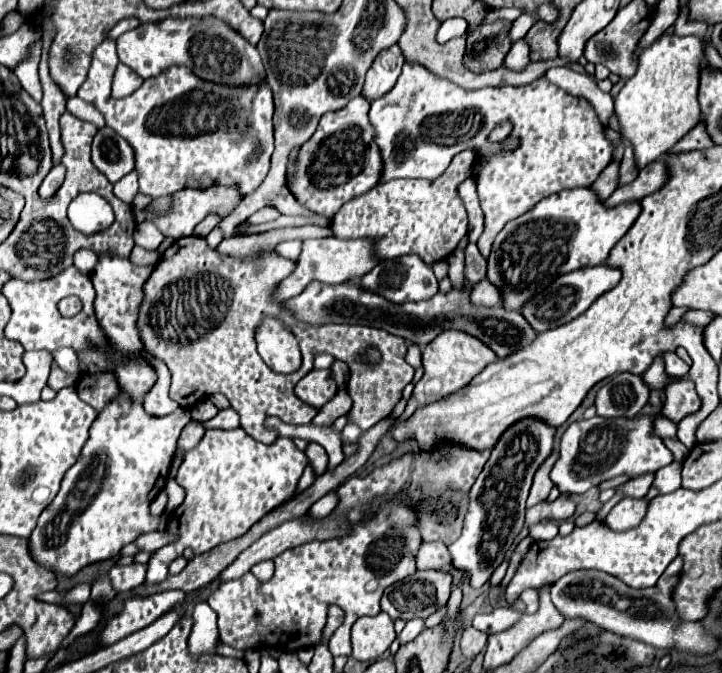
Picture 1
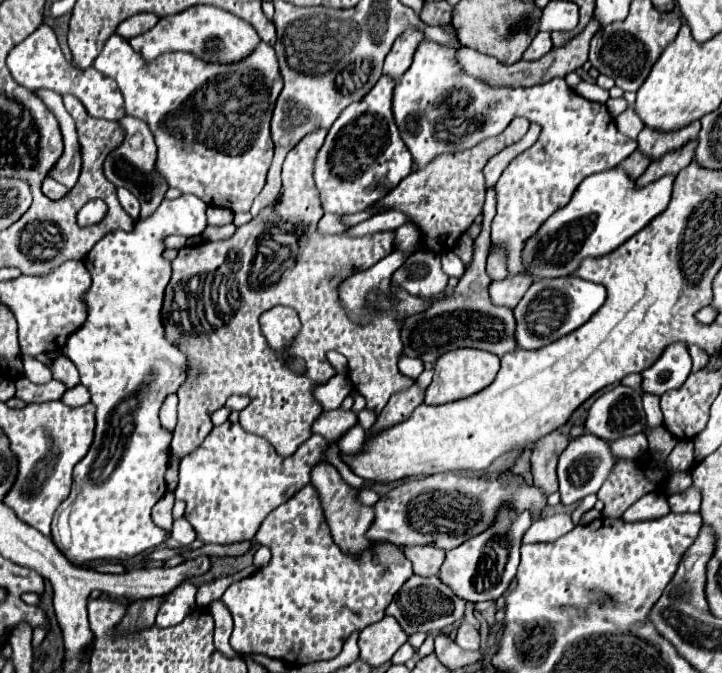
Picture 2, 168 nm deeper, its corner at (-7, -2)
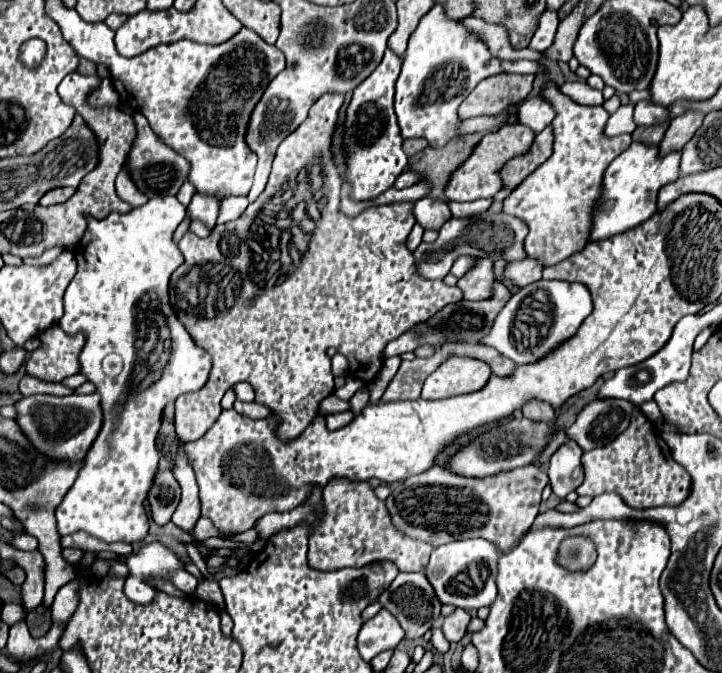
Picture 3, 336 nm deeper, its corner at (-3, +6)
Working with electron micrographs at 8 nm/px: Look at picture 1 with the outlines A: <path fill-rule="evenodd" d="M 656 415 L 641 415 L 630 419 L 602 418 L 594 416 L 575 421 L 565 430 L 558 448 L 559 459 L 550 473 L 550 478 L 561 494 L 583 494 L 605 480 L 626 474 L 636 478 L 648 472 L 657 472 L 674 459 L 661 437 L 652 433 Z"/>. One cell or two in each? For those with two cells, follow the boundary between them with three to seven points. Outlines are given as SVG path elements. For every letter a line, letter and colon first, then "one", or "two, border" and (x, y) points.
A: one

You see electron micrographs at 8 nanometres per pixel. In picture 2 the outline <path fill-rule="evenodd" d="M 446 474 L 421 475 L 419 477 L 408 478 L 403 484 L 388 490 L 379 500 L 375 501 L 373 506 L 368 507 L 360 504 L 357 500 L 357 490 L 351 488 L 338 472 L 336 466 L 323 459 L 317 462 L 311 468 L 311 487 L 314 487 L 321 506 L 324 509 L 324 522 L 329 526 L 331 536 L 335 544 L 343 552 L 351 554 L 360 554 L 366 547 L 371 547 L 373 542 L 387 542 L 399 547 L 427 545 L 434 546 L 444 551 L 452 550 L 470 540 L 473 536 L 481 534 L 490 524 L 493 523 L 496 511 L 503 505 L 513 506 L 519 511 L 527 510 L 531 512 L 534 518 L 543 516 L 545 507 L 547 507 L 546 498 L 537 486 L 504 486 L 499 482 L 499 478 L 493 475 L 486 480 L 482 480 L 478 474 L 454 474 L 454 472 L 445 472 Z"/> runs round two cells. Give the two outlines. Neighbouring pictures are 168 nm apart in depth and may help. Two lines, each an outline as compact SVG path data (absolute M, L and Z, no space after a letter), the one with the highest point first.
M326 459L317 462L311 468L311 482L309 484L319 494L320 503L325 514L324 522L329 526L335 544L343 552L351 554L360 554L366 547L371 547L373 542L366 538L365 533L374 518L374 509L358 502L357 490L351 488L342 479L336 466L327 462Z
M445 472L446 474L421 475L419 477L408 478L403 484L388 490L379 500L375 501L374 518L366 530L365 536L372 542L387 542L399 547L427 545L434 546L444 551L452 550L470 540L473 536L481 534L490 524L493 523L496 511L503 505L513 506L519 511L527 510L531 512L534 518L543 516L545 507L547 507L546 498L537 486L504 486L499 482L499 478L493 475L486 480L482 480L478 474L454 474L454 472Z

